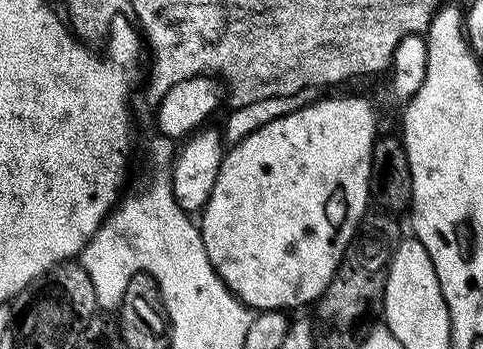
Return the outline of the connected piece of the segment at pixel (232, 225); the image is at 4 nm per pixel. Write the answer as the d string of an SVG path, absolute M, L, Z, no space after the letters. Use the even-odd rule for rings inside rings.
M333 95L330 99L318 97L314 103L307 104L303 109L287 113L287 117L279 117L279 121L263 125L263 129L255 129L251 137L247 137L242 143L232 144L222 154L219 173L215 177L215 189L211 189L211 197L200 212L199 226L211 265L217 270L217 275L227 285L230 293L237 296L246 307L257 313L280 311L290 309L289 307L301 307L304 303L313 305L321 298L321 294L333 279L347 245L357 234L357 228L367 214L365 206L370 206L369 182L373 172L373 142L378 137L377 111L371 100L364 99L361 95Z

